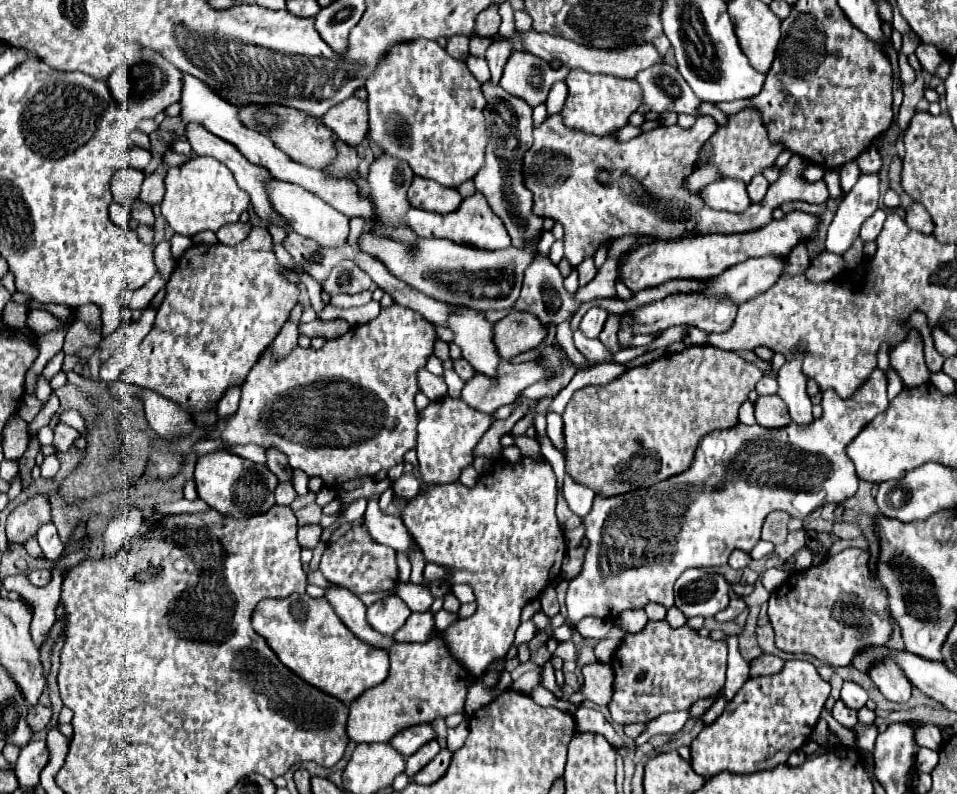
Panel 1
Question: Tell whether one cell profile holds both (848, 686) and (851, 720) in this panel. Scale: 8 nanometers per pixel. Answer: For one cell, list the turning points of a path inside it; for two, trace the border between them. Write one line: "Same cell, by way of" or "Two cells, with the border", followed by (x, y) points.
Two cells, with the border (840, 700), (843, 701), (843, 703), (845, 703), (847, 707), (858, 710)

